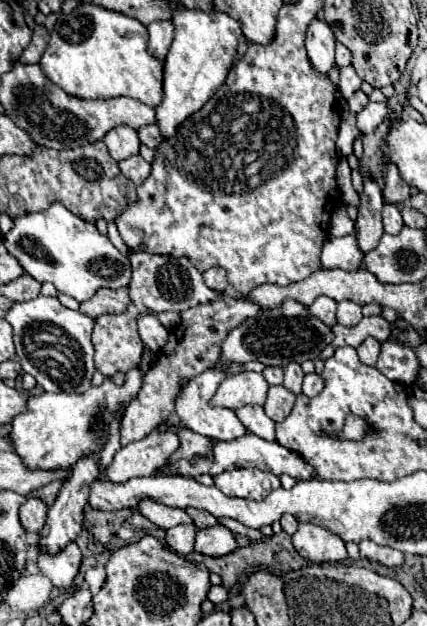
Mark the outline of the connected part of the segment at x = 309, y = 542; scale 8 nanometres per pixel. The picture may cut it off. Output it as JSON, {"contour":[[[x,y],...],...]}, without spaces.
{"contour":[[[300,523],[298,531],[292,535],[292,543],[302,557],[314,563],[336,563],[348,557],[344,541],[314,523]]]}

